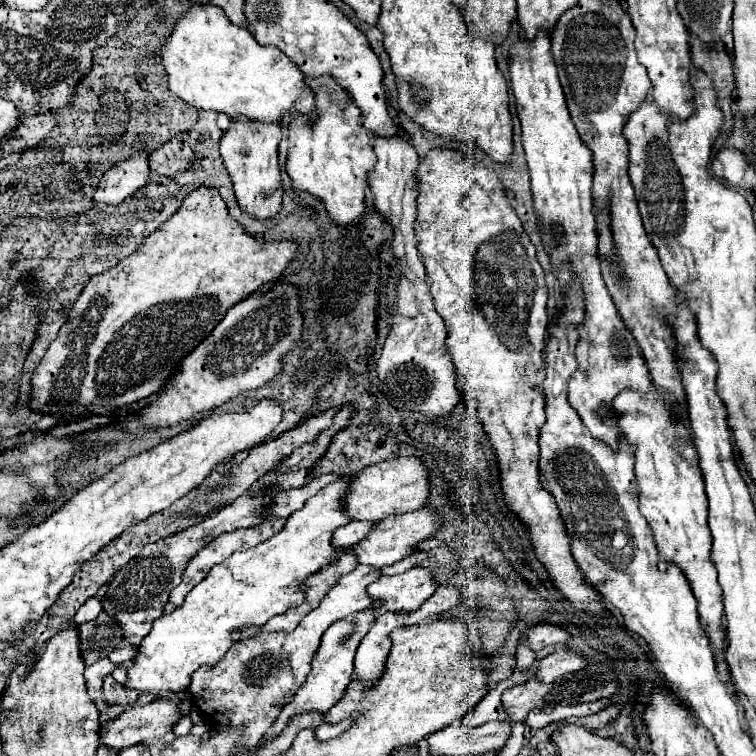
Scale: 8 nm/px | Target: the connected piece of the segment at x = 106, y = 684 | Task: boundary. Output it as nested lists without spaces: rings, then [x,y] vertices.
[[[105,676],[105,680],[103,680],[103,694],[105,694],[105,698],[107,698],[109,704],[119,704],[119,706],[135,704],[135,692],[127,692],[111,676]]]

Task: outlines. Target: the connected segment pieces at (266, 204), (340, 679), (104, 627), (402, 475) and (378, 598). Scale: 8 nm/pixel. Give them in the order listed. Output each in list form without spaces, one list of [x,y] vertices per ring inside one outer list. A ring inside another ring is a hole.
[[[231,120],[229,132],[221,138],[221,160],[231,176],[237,204],[243,212],[257,220],[271,220],[281,210],[281,172],[277,164],[277,146],[283,128],[279,124],[259,124],[249,120]]]
[[[357,612],[355,616],[347,618],[347,620],[339,620],[339,624],[333,624],[321,638],[319,650],[315,652],[313,658],[313,670],[307,676],[307,682],[295,692],[295,698],[291,700],[291,704],[287,704],[287,708],[283,708],[283,712],[279,714],[279,720],[275,720],[275,724],[265,732],[263,736],[263,744],[273,740],[275,736],[279,736],[283,732],[283,728],[289,724],[289,720],[297,714],[303,712],[329,712],[329,708],[333,708],[345,694],[347,684],[351,682],[351,672],[353,672],[353,660],[355,660],[355,650],[361,642],[361,638],[369,632],[369,628],[373,626],[375,620],[371,620],[371,616],[367,616],[365,612]],[[355,620],[359,620],[359,636],[351,636],[351,640],[347,640],[347,644],[343,644],[343,638],[347,638],[347,632],[351,630],[351,624],[355,624]]]
[[[105,610],[95,620],[75,626],[79,630],[79,650],[85,666],[107,658],[123,640],[123,628],[113,622],[113,616],[109,616]]]
[[[395,458],[365,466],[361,472],[351,474],[343,504],[349,520],[375,522],[387,516],[397,516],[423,508],[427,496],[429,496],[429,484],[423,462],[419,458]]]
[[[411,568],[403,574],[379,578],[367,588],[367,594],[371,596],[373,604],[381,602],[379,608],[375,608],[375,618],[387,614],[387,612],[399,612],[409,614],[417,610],[433,592],[437,584],[431,584],[431,572],[425,568]]]

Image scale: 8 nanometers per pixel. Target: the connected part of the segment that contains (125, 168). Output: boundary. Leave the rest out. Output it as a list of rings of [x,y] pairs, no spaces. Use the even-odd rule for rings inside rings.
[[[145,150],[135,152],[129,160],[115,164],[101,178],[99,190],[93,196],[93,204],[121,204],[127,196],[135,194],[149,180],[149,154]]]

